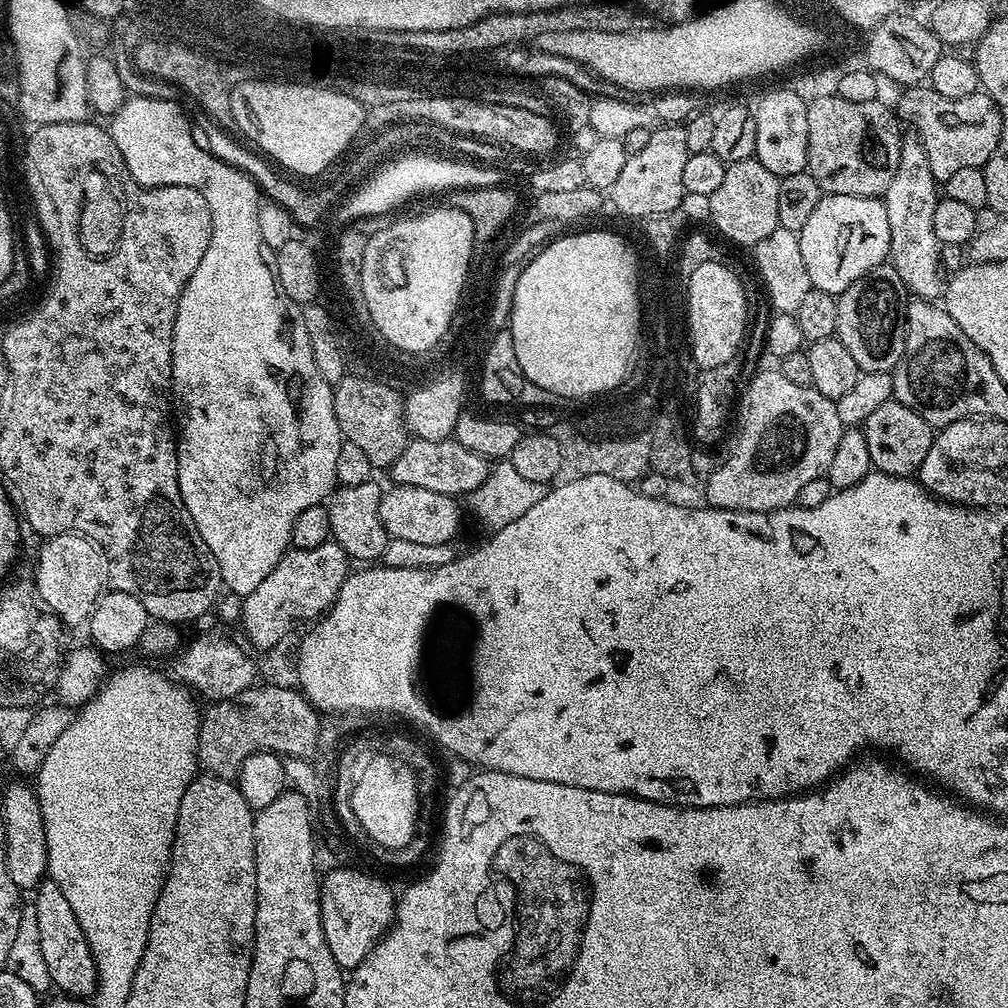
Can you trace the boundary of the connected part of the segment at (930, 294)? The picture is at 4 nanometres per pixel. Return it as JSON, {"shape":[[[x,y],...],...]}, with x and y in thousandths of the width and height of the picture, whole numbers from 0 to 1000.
{"shape":[[[898,134],[894,138],[891,167],[887,177],[875,195],[879,204],[883,225],[882,257],[885,265],[891,269],[898,287],[910,297],[928,299],[934,295],[937,282],[934,278],[933,241],[926,230],[927,204],[933,197],[931,181],[923,169],[912,135]]]}

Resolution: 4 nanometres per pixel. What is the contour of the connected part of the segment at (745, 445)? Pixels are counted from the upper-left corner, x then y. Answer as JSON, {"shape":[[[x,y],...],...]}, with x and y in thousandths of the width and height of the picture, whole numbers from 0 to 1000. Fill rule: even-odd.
{"shape":[[[772,367],[754,369],[740,381],[732,395],[732,441],[726,455],[711,459],[710,465],[703,470],[701,499],[708,504],[733,508],[767,508],[789,501],[796,482],[820,469],[827,446],[831,446],[831,435],[835,435],[839,423],[835,415],[831,415],[828,397],[812,391],[810,385],[791,383],[789,379],[776,375]]]}

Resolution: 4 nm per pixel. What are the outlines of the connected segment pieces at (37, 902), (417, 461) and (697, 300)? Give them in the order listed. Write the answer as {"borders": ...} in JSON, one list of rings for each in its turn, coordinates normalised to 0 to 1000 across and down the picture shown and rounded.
{"borders":[[[[50,871],[41,874],[39,880],[35,882],[34,889],[36,889],[33,897],[36,899],[38,908],[40,941],[53,977],[68,989],[88,989],[95,981],[98,968],[88,937],[73,909],[73,903],[69,902],[69,895],[65,894],[61,881]]],[[[450,435],[443,437],[415,437],[406,436],[403,446],[395,450],[393,457],[389,459],[387,471],[390,481],[419,482],[421,486],[435,486],[437,490],[455,493],[456,488],[467,490],[478,478],[482,478],[486,467],[483,455],[470,446],[462,446]]],[[[713,257],[696,260],[681,277],[683,283],[683,315],[681,337],[687,340],[687,353],[691,366],[716,363],[716,359],[731,356],[730,348],[738,337],[738,324],[742,321],[742,298],[734,278]]]]}

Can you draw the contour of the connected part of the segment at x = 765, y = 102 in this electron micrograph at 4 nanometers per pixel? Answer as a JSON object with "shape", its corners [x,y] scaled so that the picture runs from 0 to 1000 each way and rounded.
{"shape":[[[789,86],[770,87],[767,91],[762,91],[751,103],[748,103],[750,112],[750,154],[749,158],[764,169],[764,173],[769,175],[783,175],[799,170],[802,166],[802,130],[804,121],[802,120],[803,100],[797,99],[790,92]]]}

